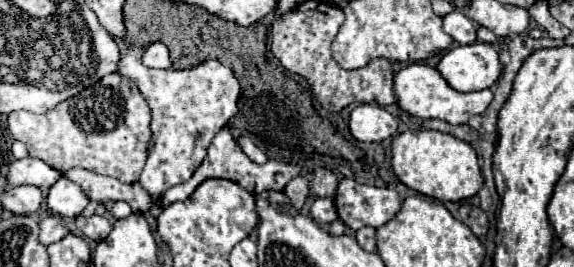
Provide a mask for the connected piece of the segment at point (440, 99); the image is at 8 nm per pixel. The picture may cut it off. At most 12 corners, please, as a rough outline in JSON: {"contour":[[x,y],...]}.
{"contour":[[434,67],[396,71],[398,107],[420,119],[464,125],[490,89],[454,91]]}

